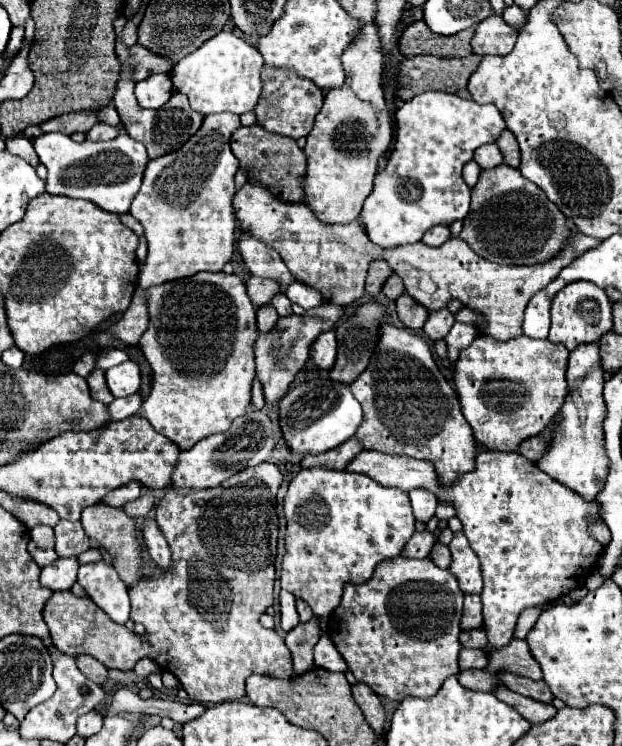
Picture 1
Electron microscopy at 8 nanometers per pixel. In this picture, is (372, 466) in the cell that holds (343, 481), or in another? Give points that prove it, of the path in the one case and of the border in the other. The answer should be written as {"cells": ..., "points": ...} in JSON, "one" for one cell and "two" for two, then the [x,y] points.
{"cells":"two","points":[[346,470],[367,475],[384,487],[398,488],[408,493]]}

